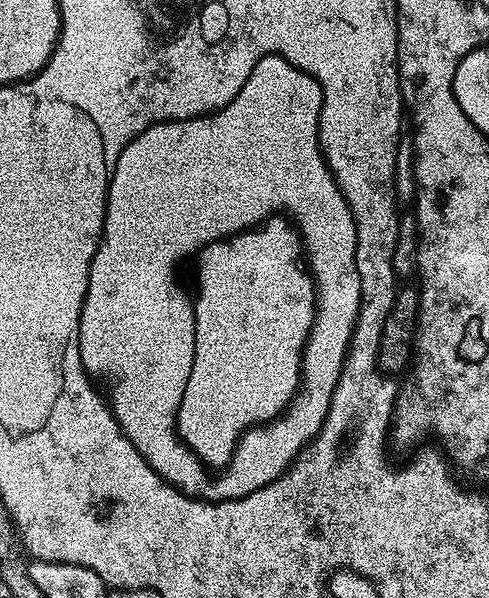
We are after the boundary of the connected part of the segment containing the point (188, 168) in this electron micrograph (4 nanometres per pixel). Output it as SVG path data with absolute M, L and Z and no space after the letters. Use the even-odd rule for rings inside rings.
M265 56L260 58L252 66L252 74L248 82L228 102L228 106L217 109L213 115L191 116L189 118L175 118L165 120L162 124L152 124L138 135L123 152L118 155L118 161L114 167L114 173L110 175L110 187L104 197L104 215L102 217L102 235L97 241L93 258L88 261L88 275L86 277L86 297L80 301L80 336L78 337L78 349L82 365L87 377L91 381L100 383L106 387L105 399L110 406L110 414L113 416L130 416L130 424L146 424L146 416L162 416L162 480L170 484L177 491L191 497L201 498L207 502L219 500L244 500L248 494L261 492L265 484L277 479L297 457L298 453L322 431L322 424L326 421L328 406L332 402L332 394L336 388L336 382L340 378L340 370L346 361L346 351L352 338L354 323L358 317L360 302L360 274L356 271L356 242L359 240L360 224L352 218L352 210L339 190L334 180L330 167L326 165L326 159L322 157L322 147L318 141L318 119L322 109L322 87L304 70L292 66L282 56ZM281 214L288 218L289 223L296 229L304 249L304 260L308 265L308 271L314 281L316 293L316 307L314 310L314 324L306 336L306 344L302 348L302 366L300 369L300 383L298 391L286 406L286 411L275 416L273 420L253 425L246 429L238 438L238 445L230 456L230 461L221 469L222 476L214 476L209 480L206 477L207 465L199 460L198 455L191 450L189 444L180 438L180 413L184 407L188 378L192 374L192 362L194 361L194 347L196 346L196 326L194 325L195 301L182 289L178 281L178 263L185 256L193 257L207 244L224 240L228 236L235 236L237 232L245 232L255 226L261 225L271 216Z

